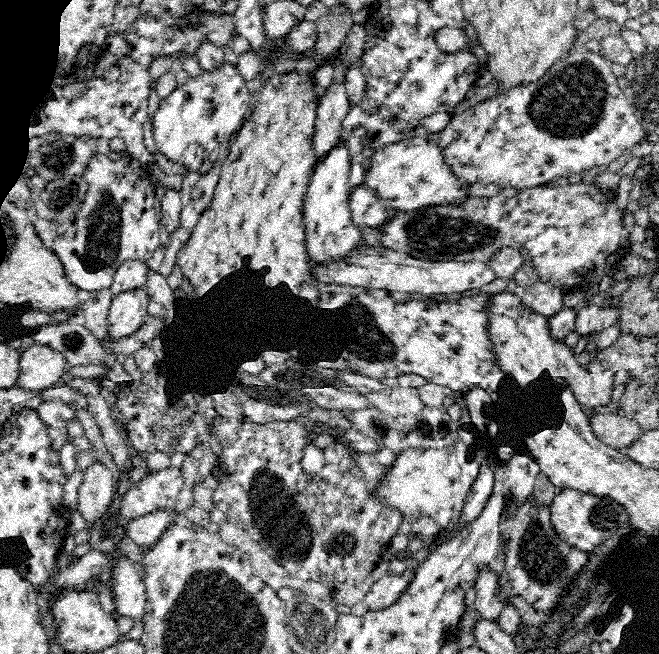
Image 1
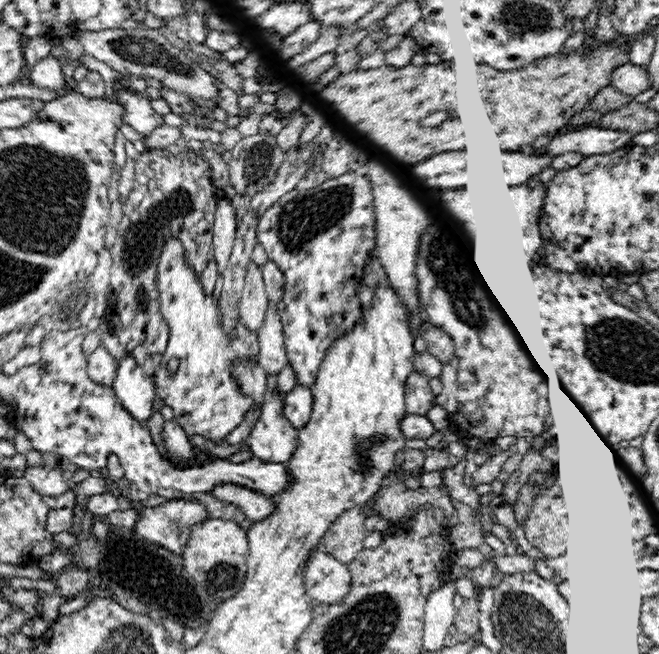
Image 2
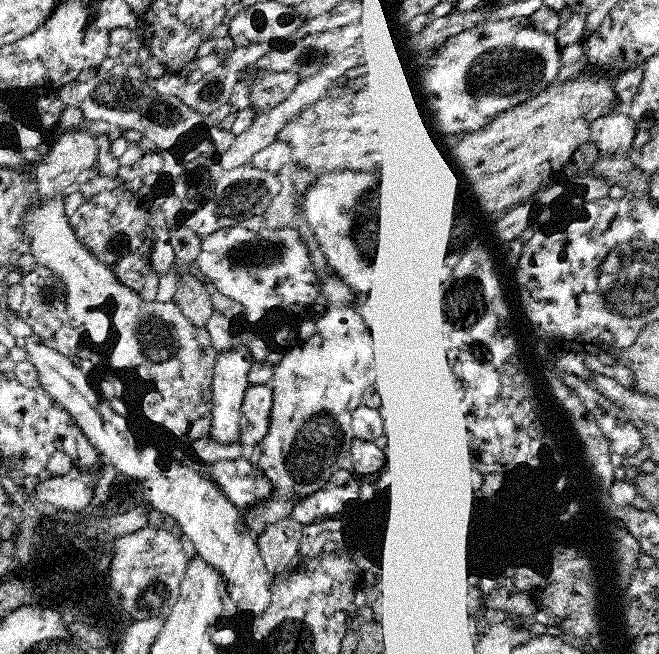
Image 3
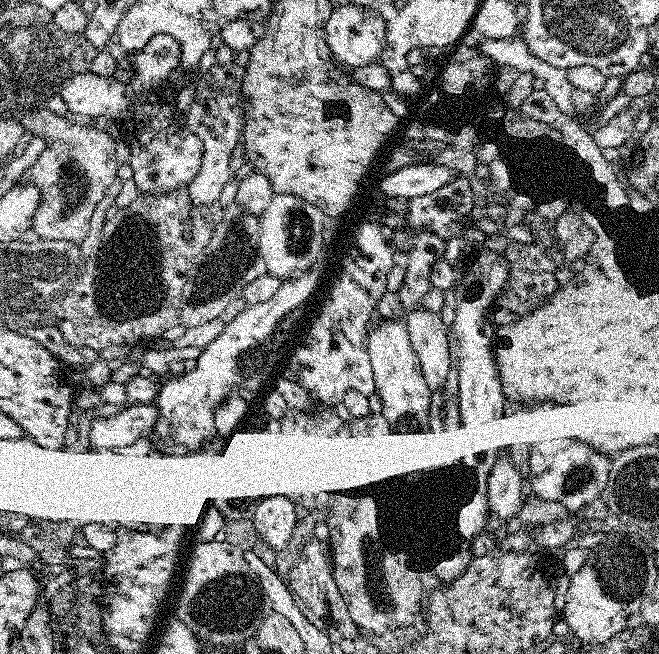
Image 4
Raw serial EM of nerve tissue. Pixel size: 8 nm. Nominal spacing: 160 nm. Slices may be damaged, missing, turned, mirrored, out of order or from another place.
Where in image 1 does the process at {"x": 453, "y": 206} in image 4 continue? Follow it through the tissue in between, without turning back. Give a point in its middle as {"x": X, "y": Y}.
{"x": 366, "y": 135}

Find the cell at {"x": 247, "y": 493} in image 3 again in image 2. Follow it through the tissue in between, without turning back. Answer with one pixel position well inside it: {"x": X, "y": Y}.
{"x": 49, "y": 396}

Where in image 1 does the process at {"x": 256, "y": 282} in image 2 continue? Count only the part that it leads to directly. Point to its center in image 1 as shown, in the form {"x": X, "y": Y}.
{"x": 397, "y": 400}

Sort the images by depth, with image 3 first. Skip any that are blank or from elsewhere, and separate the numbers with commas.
3, 2, 1, 4

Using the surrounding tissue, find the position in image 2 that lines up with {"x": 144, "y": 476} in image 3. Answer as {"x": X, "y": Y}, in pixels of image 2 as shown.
{"x": 196, "y": 473}

